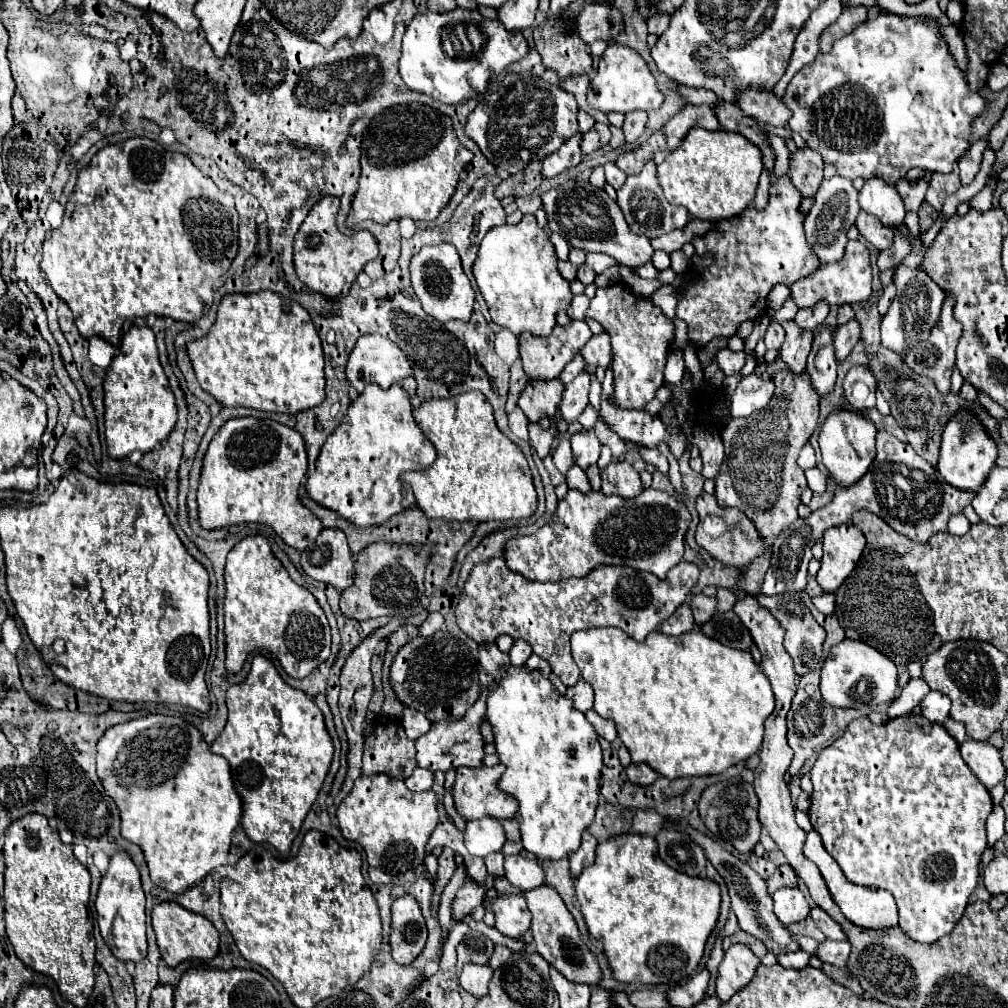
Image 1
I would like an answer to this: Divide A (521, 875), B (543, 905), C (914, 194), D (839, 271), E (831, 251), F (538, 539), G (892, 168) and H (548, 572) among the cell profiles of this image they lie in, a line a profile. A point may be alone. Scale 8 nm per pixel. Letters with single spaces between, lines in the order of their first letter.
A
B
C
D
E
F H
G

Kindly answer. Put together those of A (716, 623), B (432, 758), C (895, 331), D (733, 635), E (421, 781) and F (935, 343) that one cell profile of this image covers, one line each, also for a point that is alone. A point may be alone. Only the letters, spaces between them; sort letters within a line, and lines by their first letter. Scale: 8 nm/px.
A D
B
C
E
F

